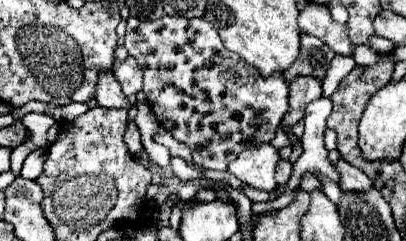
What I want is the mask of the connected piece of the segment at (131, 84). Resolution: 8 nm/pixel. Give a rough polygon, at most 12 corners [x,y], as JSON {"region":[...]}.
{"region":[[132,56],[116,60],[112,74],[126,96],[142,90],[142,70]]}

